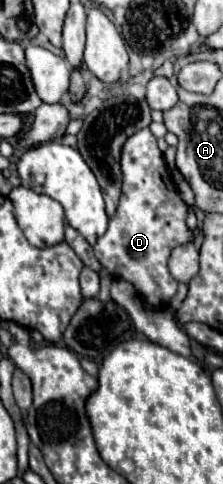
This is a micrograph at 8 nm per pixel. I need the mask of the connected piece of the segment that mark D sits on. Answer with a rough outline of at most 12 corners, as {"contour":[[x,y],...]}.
{"contour":[[150,128],[120,154],[122,196],[94,254],[160,308],[194,240]]}

